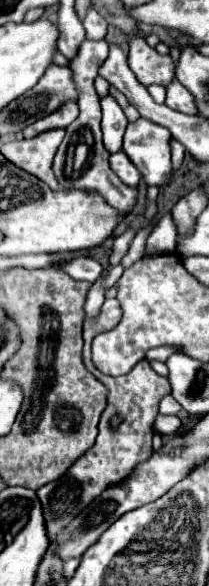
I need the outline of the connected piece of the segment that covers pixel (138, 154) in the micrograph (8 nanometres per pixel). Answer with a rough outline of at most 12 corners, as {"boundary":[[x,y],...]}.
{"boundary":[[128,125],[124,153],[146,185],[172,179],[170,133]]}

